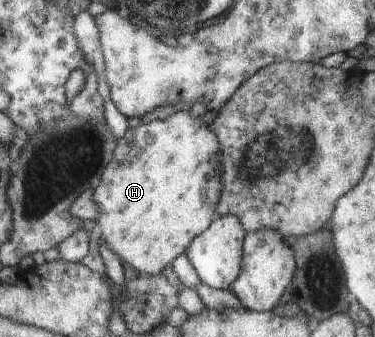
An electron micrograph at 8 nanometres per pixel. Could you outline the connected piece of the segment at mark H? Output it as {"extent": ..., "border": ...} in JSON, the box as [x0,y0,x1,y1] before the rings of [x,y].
{"extent":[93,111,223,276],"border":[[[178,111],[165,120],[128,128],[117,141],[113,158],[102,171],[101,182],[94,187],[93,198],[99,208],[96,228],[105,244],[119,256],[122,264],[141,274],[153,276],[169,266],[177,256],[185,253],[191,241],[205,232],[218,219],[217,204],[221,200],[223,184],[219,178],[219,140],[209,124],[201,120],[201,112]]]}

